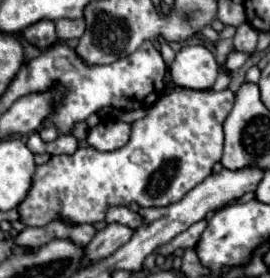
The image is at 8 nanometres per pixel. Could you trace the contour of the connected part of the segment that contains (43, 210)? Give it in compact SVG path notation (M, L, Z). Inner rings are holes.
M173 87L167 95L163 95L149 111L143 119L137 119L133 125L131 125L131 139L127 141L125 147L121 149L115 149L115 151L109 151L109 153L103 153L103 151L97 151L93 147L79 147L75 155L67 157L67 155L57 155L57 157L51 157L51 161L47 165L39 165L37 171L35 171L35 177L33 177L33 187L29 191L29 195L25 197L25 201L17 207L19 213L21 213L21 221L31 225L31 227L39 227L41 223L49 223L49 219L59 219L59 217L65 217L69 223L97 223L97 221L103 221L105 217L105 211L113 205L129 205L129 203L137 203L139 207L165 207L165 205L171 205L171 203L177 203L187 191L191 191L197 183L201 183L207 175L211 175L211 167L213 163L221 161L221 155L223 155L223 121L225 117L229 115L231 107L233 107L233 101L235 101L235 93L225 89L225 91L213 91L213 89L207 89L207 91L197 91L197 89L185 89L185 87Z

